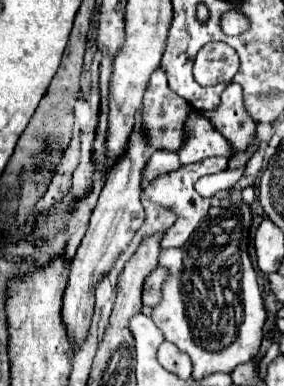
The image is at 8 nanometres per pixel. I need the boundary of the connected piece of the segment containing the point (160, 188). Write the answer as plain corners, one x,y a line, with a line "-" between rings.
213,156
213,158
207,158
207,160
201,160
199,164
181,164
181,168
173,170
173,172
167,172
167,176
157,176
155,180
151,180
151,184
147,184
143,188
143,196
169,208
171,212
177,214
177,220
175,224
165,232
163,240
161,240
161,248
171,248
171,246
179,246
179,244
185,244
191,236
191,232
199,226
199,222
207,216
207,210
209,210
209,200
199,196
193,188
195,180
205,176
205,174
217,174
221,170
227,168
227,160
223,160
223,156

